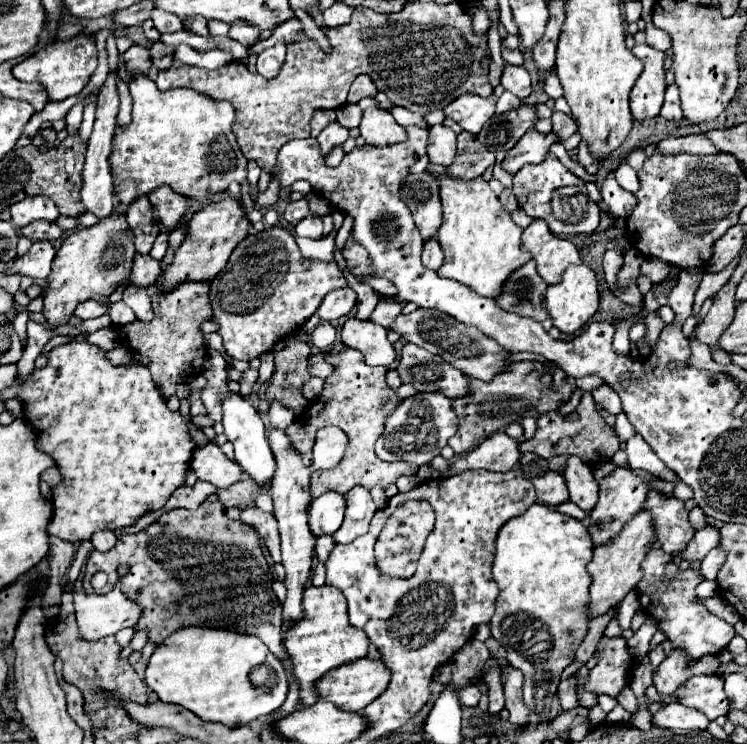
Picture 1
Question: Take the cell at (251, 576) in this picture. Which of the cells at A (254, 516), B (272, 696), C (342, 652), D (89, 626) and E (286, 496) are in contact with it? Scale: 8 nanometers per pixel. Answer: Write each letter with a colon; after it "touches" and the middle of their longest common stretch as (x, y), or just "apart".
A: touches (254, 529)
B: touches (232, 631)
C: touches (284, 646)
D: touches (126, 597)
E: touches (281, 615)

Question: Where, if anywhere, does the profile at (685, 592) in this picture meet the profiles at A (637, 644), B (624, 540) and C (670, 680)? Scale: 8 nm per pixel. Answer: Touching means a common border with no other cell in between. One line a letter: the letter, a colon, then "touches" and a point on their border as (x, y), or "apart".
A: touches (655, 618)
B: touches (642, 568)
C: touches (688, 656)

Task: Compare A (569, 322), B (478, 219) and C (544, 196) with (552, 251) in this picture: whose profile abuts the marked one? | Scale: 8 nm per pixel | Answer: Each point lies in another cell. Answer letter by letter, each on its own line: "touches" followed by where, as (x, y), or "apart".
A: touches (564, 272)
B: touches (521, 245)
C: touches (550, 229)

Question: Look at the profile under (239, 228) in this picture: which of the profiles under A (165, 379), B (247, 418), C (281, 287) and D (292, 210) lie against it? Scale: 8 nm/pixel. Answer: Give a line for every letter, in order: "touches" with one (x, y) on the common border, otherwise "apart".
A: touches (178, 284)
B: apart
C: touches (229, 257)
D: apart

